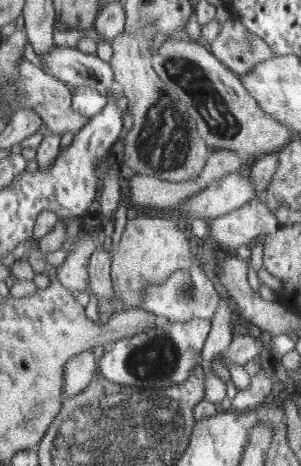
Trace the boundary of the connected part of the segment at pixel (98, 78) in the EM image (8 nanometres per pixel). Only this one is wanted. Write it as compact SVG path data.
M57 46L41 59L44 70L64 85L87 86L101 92L116 87L109 62L95 54L85 54L77 48Z

